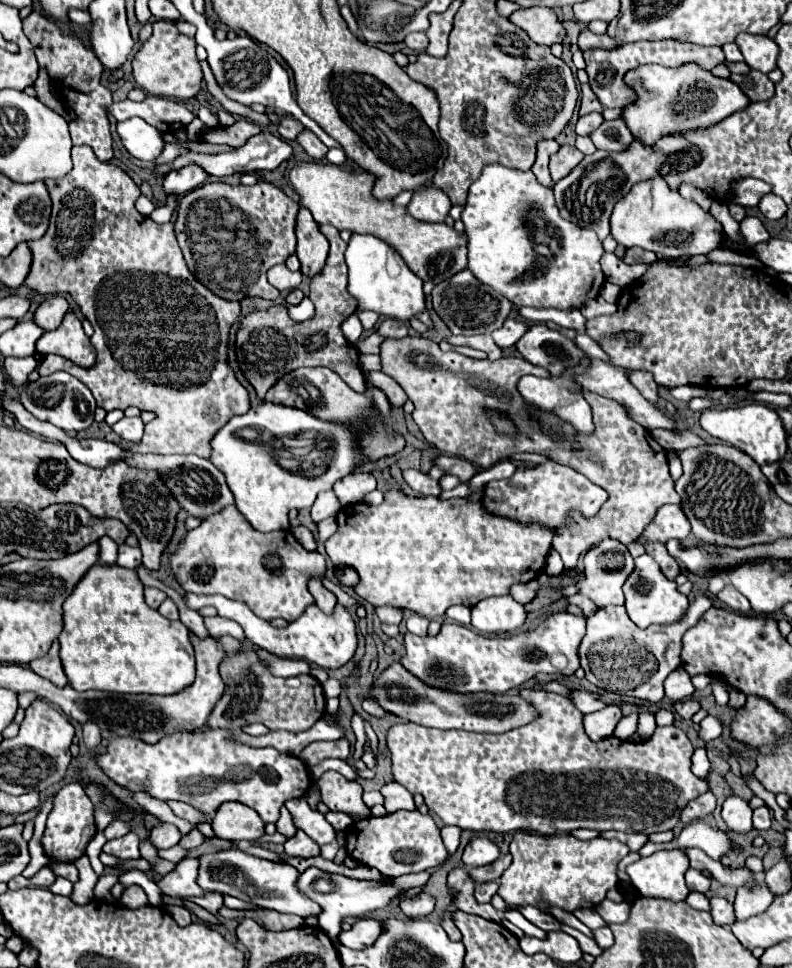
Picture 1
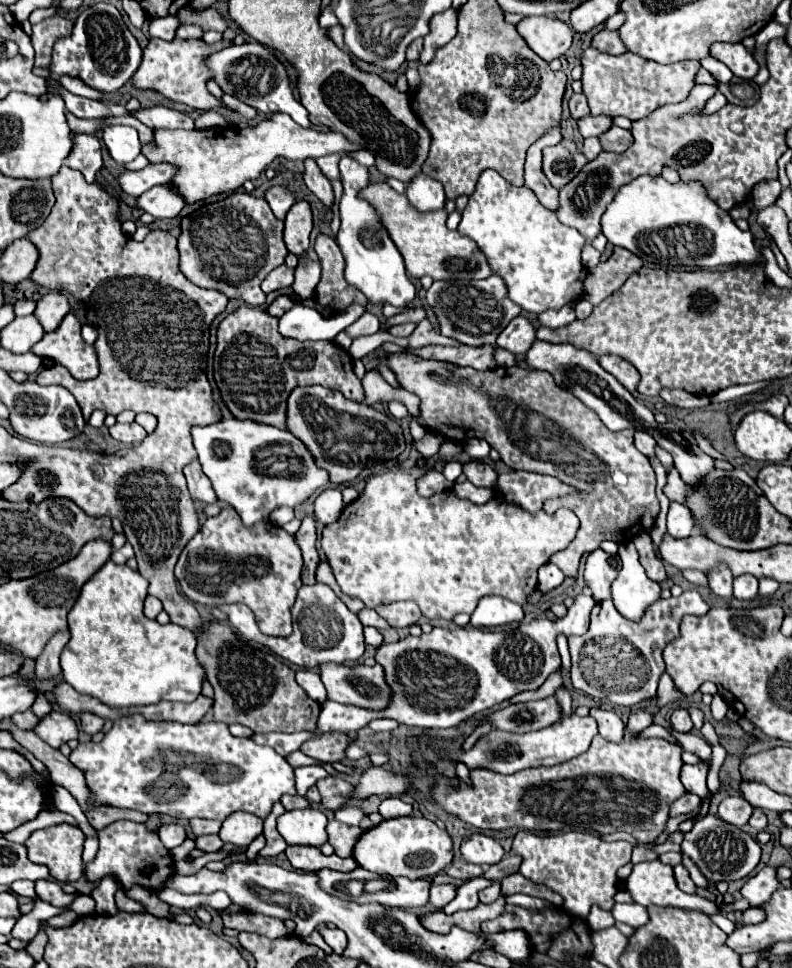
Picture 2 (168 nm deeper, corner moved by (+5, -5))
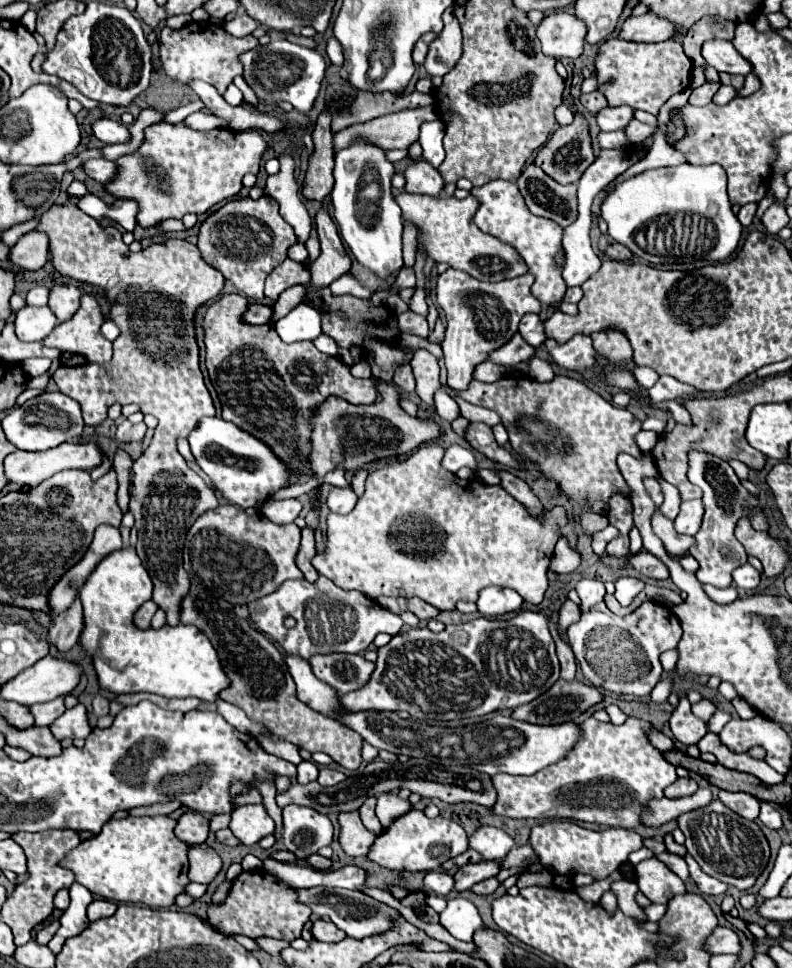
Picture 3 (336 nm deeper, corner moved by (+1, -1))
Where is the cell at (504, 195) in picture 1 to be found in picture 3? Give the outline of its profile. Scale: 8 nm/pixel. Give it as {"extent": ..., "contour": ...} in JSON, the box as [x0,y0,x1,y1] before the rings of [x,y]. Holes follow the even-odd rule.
{"extent":[470,181,566,303],"contour":[[[490,181],[482,187],[474,187],[470,191],[480,207],[474,215],[474,223],[480,227],[480,231],[508,243],[518,251],[518,255],[524,259],[528,273],[534,275],[534,285],[532,285],[532,295],[540,299],[540,303],[556,303],[564,299],[566,293],[566,283],[562,279],[562,265],[556,263],[556,255],[562,251],[562,235],[564,227],[558,227],[552,219],[542,219],[530,209],[526,209],[526,201],[522,199],[516,183],[512,181]]]}

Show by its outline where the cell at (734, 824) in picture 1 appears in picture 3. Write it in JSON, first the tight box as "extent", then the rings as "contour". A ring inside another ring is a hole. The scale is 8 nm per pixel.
{"extent":[720,791,760,819],"contour":[[[720,791],[720,801],[742,815],[744,819],[756,819],[760,813],[760,801],[746,793],[732,793],[732,791]]]}

